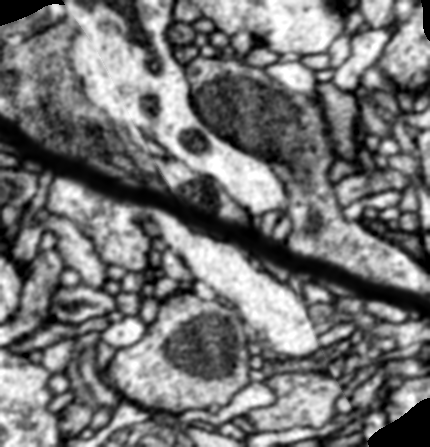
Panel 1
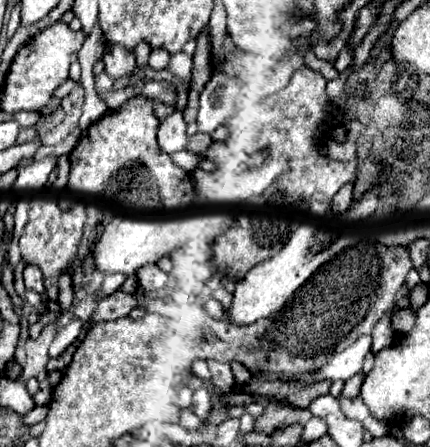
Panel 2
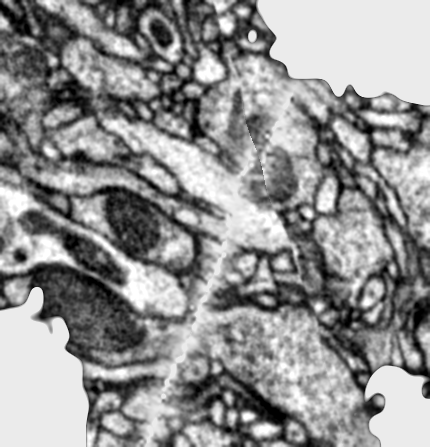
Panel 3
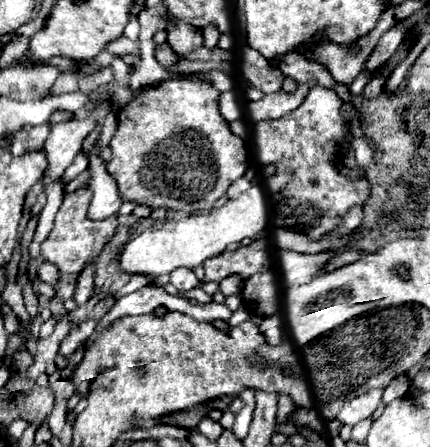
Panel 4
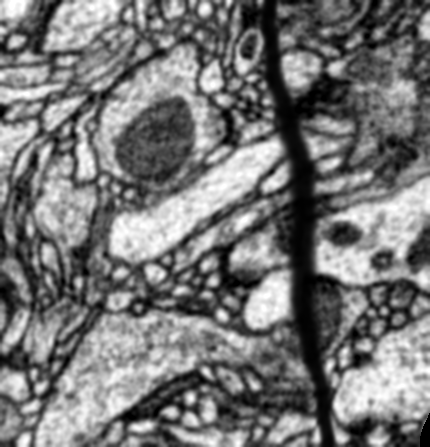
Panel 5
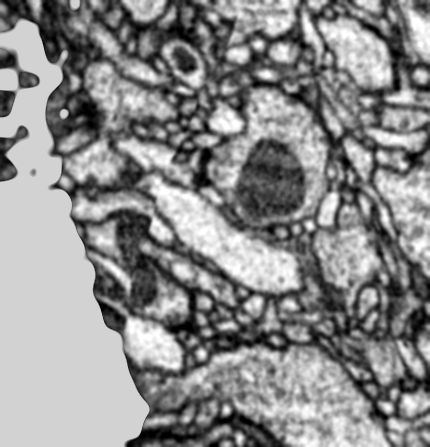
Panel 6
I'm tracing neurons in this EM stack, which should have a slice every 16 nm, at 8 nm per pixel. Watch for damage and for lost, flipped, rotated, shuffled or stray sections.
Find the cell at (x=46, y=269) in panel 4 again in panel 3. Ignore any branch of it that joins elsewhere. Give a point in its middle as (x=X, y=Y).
(x=373, y=292)

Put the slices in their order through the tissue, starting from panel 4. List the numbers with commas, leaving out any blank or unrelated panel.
4, 1, 2, 5, 6, 3

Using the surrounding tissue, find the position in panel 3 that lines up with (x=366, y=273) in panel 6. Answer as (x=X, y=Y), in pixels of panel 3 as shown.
(x=374, y=262)

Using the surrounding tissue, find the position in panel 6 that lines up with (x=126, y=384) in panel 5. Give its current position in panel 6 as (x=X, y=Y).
(x=299, y=422)

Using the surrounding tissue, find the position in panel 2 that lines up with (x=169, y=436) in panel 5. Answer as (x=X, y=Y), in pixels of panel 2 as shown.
(x=172, y=439)

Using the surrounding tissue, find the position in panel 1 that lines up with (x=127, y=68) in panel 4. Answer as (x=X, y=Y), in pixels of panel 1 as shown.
(x=134, y=430)

